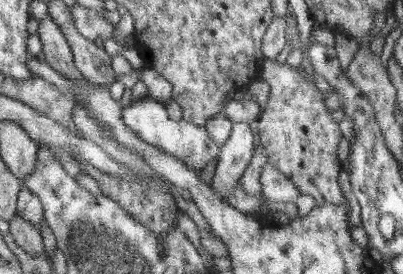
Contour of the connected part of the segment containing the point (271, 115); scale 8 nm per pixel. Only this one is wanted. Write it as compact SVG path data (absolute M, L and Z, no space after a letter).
M263 59L262 78L271 87L269 101L266 109L259 115L259 140L268 154L268 162L277 167L285 176L288 176L300 190L300 194L310 194L316 199L317 204L342 203L344 200L339 187L339 172L342 165L337 156L337 148L341 142L342 134L339 123L333 121L325 107L325 94L320 91L320 84L314 77L303 77L297 68L285 63L279 63L275 59Z

